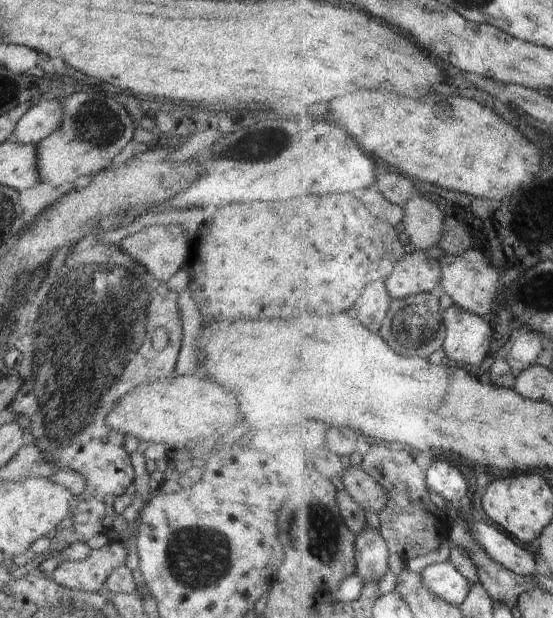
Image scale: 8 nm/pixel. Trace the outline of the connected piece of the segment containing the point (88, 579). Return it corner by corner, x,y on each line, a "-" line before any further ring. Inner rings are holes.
110,540
101,548
92,549
90,555
81,561
62,561
52,573
54,583
82,592
105,592
104,583
110,571
125,565
128,550
117,540

